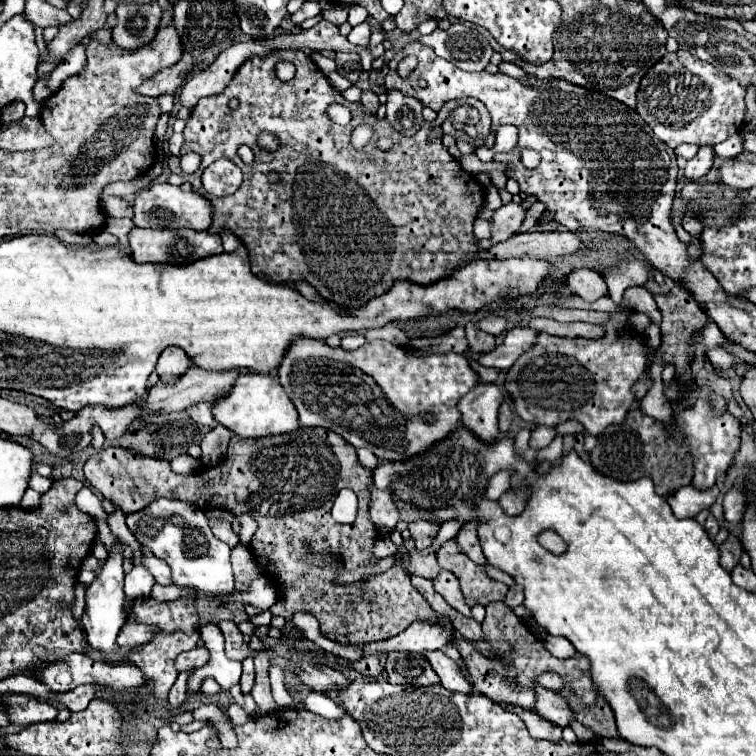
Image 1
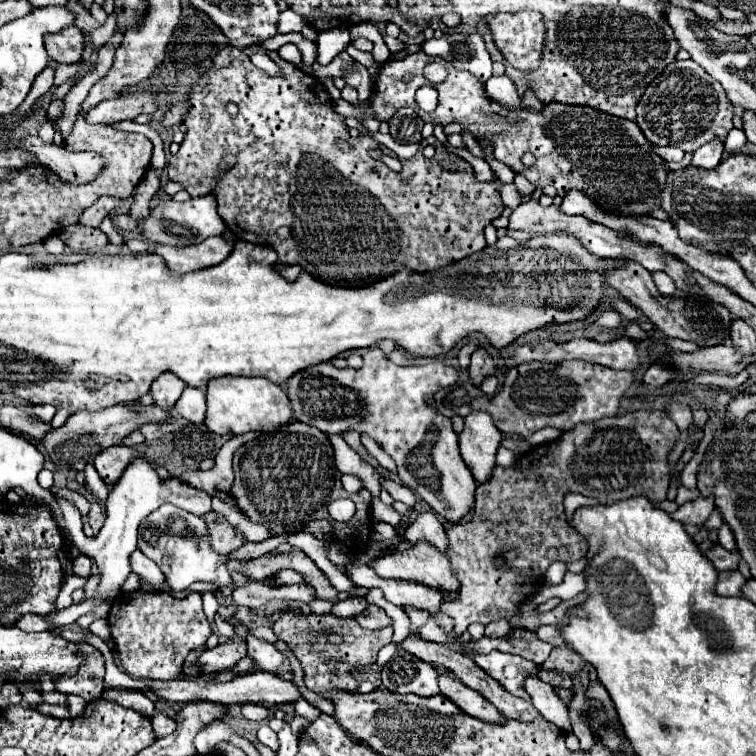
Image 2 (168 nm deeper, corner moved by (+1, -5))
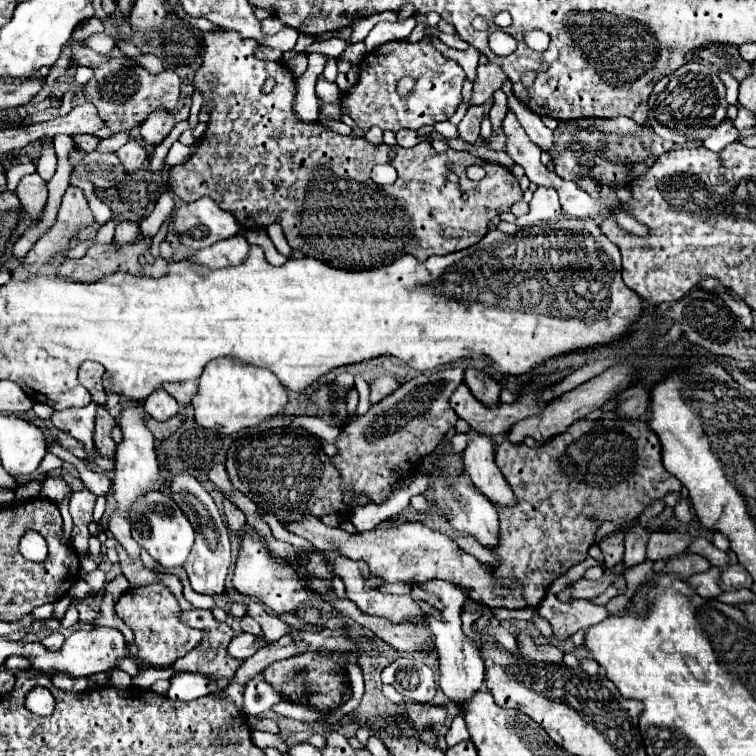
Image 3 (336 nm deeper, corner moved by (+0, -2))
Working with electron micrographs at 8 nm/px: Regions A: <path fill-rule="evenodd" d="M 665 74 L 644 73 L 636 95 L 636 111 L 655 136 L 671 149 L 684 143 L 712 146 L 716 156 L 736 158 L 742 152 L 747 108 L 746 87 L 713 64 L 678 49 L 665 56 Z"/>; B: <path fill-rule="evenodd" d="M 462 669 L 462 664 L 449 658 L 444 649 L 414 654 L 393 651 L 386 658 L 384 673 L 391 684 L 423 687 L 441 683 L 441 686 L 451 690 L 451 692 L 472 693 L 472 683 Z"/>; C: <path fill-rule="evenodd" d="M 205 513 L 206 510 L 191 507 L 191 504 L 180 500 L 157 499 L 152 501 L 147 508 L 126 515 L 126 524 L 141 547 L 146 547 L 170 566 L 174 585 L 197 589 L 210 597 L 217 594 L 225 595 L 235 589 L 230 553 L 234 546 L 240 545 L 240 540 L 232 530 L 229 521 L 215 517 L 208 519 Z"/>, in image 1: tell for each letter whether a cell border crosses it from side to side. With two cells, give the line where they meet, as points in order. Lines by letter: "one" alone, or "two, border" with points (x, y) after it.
A: two, border (742, 132), (729, 135), (712, 146)
B: two, border (424, 653), (424, 657), (430, 663), (440, 682)
C: two, border (208, 519), (210, 531), (232, 548)

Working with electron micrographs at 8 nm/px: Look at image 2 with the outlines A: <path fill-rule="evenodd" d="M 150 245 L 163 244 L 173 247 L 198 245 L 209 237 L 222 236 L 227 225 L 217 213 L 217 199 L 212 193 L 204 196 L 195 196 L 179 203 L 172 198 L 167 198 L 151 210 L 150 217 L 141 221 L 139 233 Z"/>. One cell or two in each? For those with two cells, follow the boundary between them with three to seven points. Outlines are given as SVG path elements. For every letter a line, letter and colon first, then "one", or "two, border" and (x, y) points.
A: one

